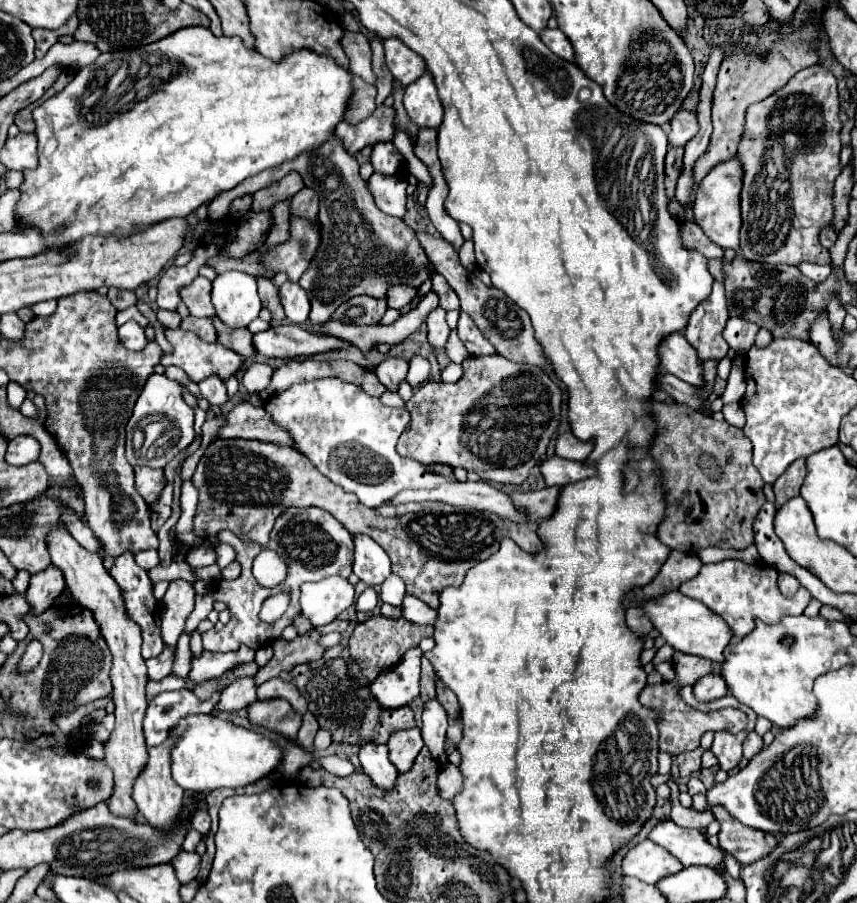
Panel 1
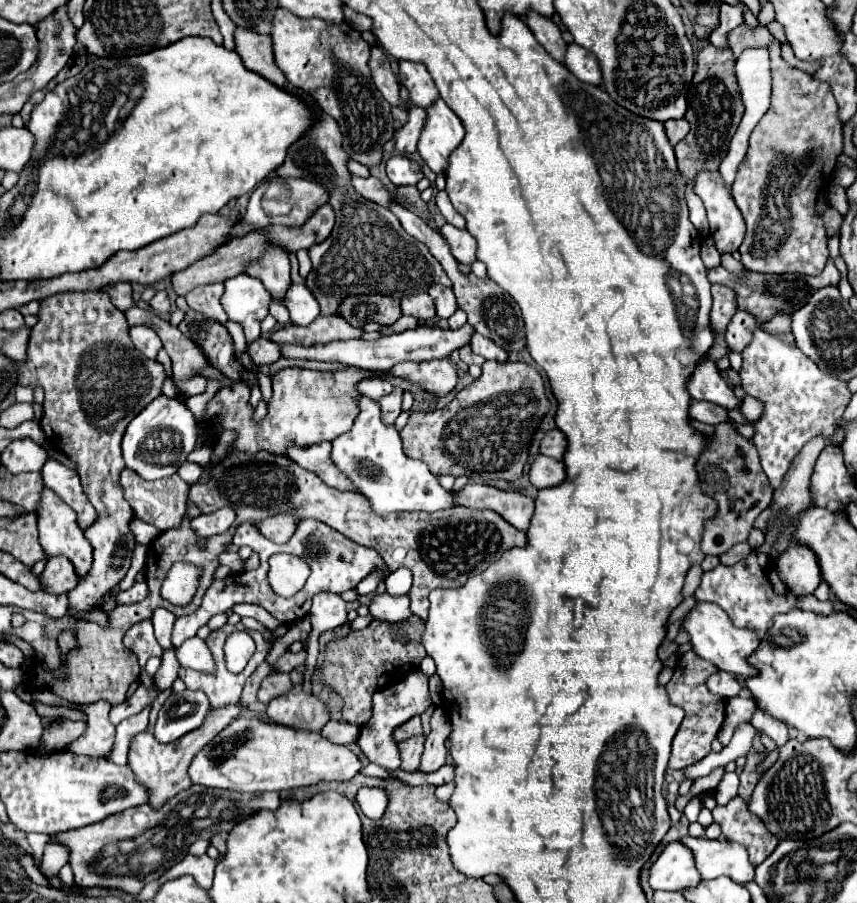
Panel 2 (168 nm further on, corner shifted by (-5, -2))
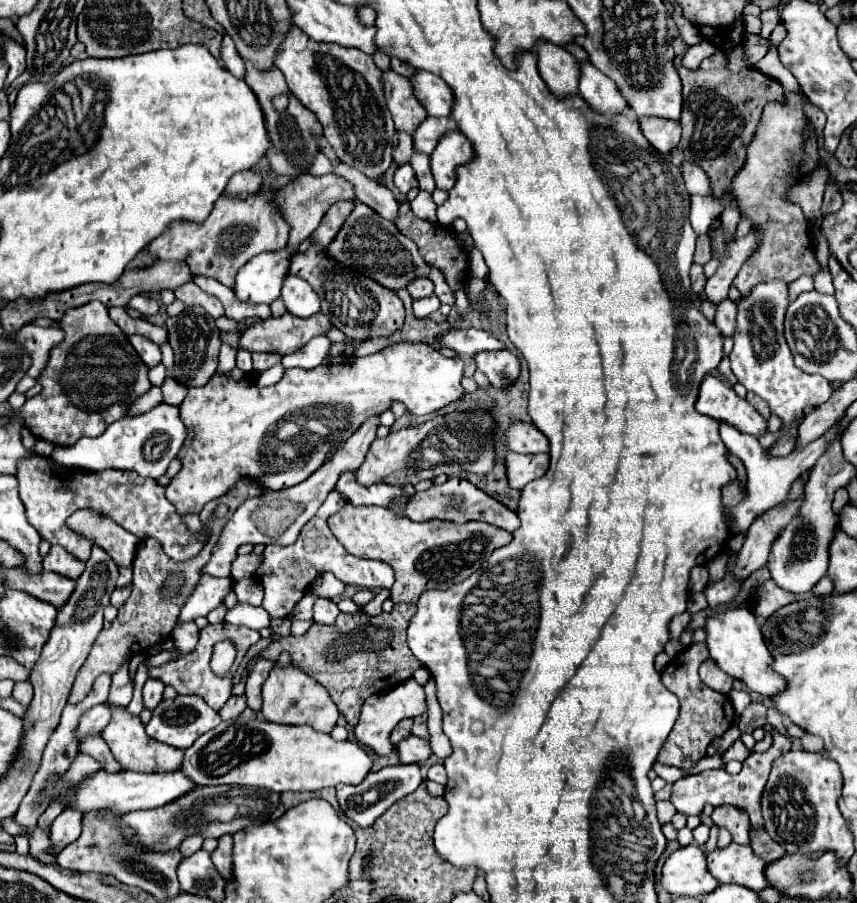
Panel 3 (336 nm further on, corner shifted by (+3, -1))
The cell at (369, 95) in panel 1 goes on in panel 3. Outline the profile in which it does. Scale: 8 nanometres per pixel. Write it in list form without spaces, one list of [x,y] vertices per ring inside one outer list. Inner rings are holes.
[[[292,25],[276,51],[274,65],[284,73],[286,83],[298,101],[316,113],[324,127],[324,137],[330,141],[342,163],[362,171],[370,179],[380,177],[390,167],[396,127],[384,103],[380,85],[382,73],[368,53],[314,41]]]

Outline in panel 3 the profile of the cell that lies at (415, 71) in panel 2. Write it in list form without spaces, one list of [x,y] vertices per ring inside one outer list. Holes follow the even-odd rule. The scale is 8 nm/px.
[[[414,71],[412,77],[408,77],[412,83],[414,97],[422,103],[426,113],[432,117],[446,117],[450,115],[452,107],[452,89],[434,73],[428,71]]]

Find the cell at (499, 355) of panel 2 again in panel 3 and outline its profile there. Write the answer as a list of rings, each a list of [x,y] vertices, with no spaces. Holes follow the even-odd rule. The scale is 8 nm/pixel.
[[[486,351],[486,353],[476,353],[474,361],[478,369],[490,379],[494,387],[508,387],[510,383],[516,381],[518,371],[520,371],[520,361],[514,353],[510,351]]]

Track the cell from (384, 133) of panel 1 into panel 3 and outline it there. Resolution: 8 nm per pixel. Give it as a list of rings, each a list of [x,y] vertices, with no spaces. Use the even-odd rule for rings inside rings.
[[[426,117],[426,121],[422,121],[422,125],[418,125],[418,129],[414,131],[412,139],[414,139],[414,149],[418,153],[432,153],[432,149],[436,147],[438,139],[448,131],[448,129],[456,129],[456,123],[450,117]]]

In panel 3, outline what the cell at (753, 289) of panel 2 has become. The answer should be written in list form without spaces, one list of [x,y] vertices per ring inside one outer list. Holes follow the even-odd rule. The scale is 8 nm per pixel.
[[[692,265],[690,277],[692,277],[692,289],[694,289],[696,293],[702,293],[702,291],[704,291],[704,285],[706,285],[706,275],[704,275],[702,265]]]

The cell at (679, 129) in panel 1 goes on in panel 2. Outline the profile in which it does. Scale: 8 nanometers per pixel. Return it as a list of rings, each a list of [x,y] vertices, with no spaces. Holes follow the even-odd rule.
[[[680,118],[680,120],[666,120],[664,122],[664,130],[666,130],[668,142],[672,146],[676,146],[686,136],[686,132],[690,130],[690,124],[684,118]]]

